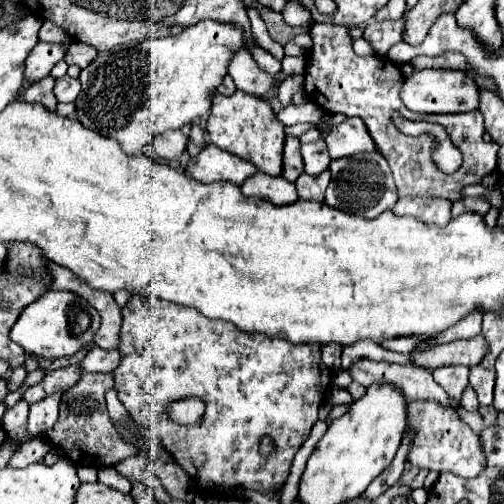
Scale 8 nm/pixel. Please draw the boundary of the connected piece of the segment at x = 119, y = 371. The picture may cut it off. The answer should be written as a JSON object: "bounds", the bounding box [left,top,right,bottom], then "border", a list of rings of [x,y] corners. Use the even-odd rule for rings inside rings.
{"bounds":[113,294,331,492],"border":[[[133,294],[123,306],[123,326],[119,336],[121,362],[113,372],[119,400],[141,428],[157,428],[167,452],[171,452],[175,462],[179,462],[199,486],[205,490],[217,486],[219,490],[245,488],[269,492],[287,480],[293,456],[309,438],[309,432],[317,422],[325,386],[331,382],[331,372],[321,362],[319,344],[291,344],[281,338],[271,340],[265,334],[249,334],[231,324],[209,320],[195,308],[137,294]],[[189,396],[197,396],[207,404],[203,422],[191,432],[189,426],[173,426],[173,422],[163,416],[163,408],[171,400]],[[265,434],[271,434],[279,446],[269,458],[263,458],[259,452],[259,438]]]}

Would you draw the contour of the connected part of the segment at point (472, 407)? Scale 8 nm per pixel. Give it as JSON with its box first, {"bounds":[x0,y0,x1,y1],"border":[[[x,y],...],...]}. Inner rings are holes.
{"bounds":[461,388,479,412],"border":[[[471,388],[465,390],[465,396],[463,396],[463,400],[461,400],[461,406],[463,406],[463,410],[467,410],[467,412],[477,412],[479,402],[477,402],[477,396],[475,396],[475,392],[473,392]]]}

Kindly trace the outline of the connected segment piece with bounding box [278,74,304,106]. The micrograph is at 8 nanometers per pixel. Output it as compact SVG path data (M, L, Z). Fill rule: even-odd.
M303 74L288 76L281 84L278 90L278 99L283 106L288 106L293 95L300 91L300 82L304 82Z

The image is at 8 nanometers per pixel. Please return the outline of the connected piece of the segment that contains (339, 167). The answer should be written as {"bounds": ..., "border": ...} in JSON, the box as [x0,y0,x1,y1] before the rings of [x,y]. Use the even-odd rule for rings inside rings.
{"bounds":[325,152,397,218],"border":[[[377,152],[355,154],[349,158],[339,158],[331,162],[331,182],[325,192],[325,204],[341,208],[363,218],[375,218],[385,210],[391,210],[397,202],[397,188],[393,184],[393,174],[389,172],[387,160]]]}

